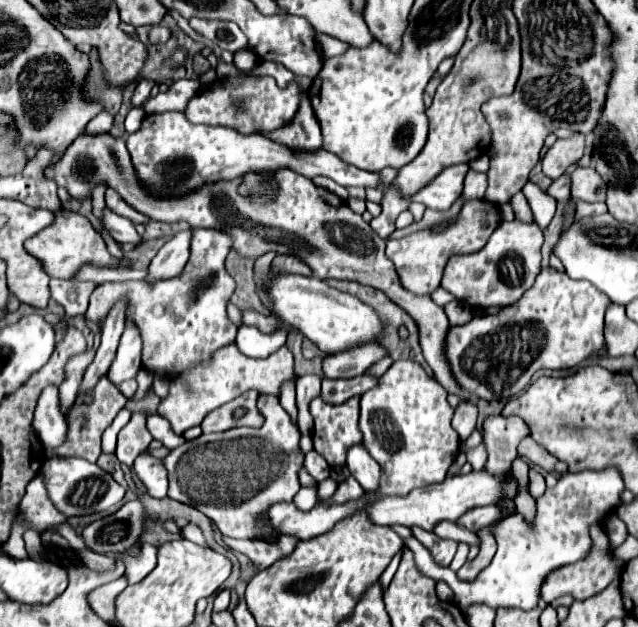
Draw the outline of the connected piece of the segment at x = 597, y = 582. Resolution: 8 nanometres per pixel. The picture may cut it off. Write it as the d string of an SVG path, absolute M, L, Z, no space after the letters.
M593 524L593 528L589 528L589 536L593 536L593 552L589 552L589 556L585 556L585 560L577 560L577 564L567 564L565 568L557 568L557 572L551 572L545 578L545 584L541 584L541 598L545 602L553 602L557 596L563 596L563 594L571 594L575 600L585 600L585 598L591 598L593 594L599 594L613 580L619 578L617 566L615 566L615 556L613 556L613 552L611 554L607 552L609 540L607 540L603 528L599 524Z

